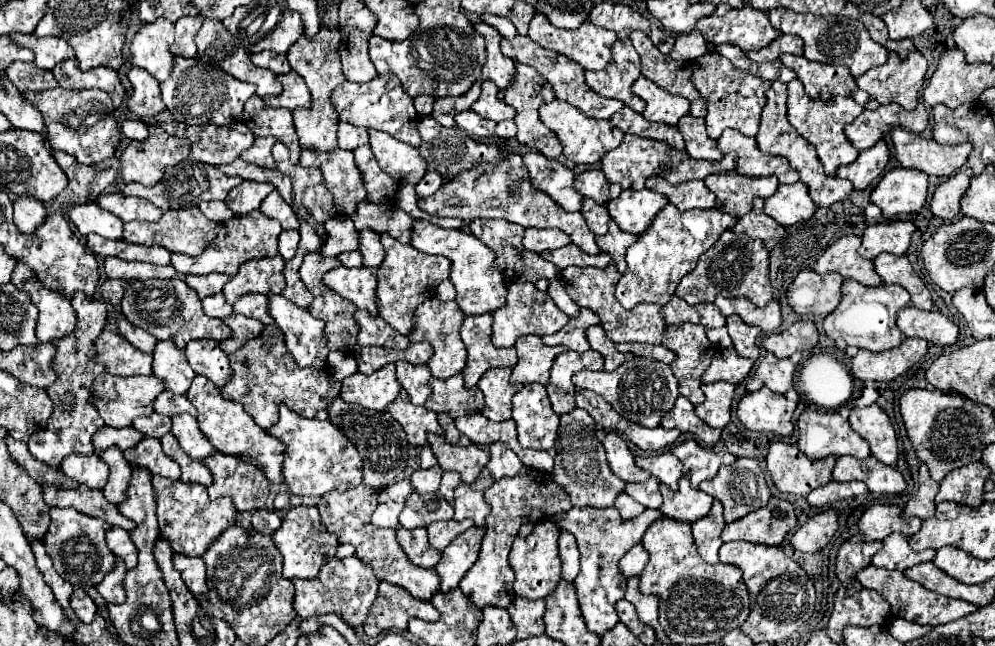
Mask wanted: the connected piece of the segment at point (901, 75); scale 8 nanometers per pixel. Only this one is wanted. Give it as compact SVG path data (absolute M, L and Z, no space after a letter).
M890 51L888 61L884 65L872 67L862 77L858 77L856 83L858 83L858 87L862 91L866 91L870 95L870 99L878 101L880 105L898 103L904 109L914 109L918 105L918 93L922 91L926 67L928 67L928 63L926 63L926 59L924 59L924 55L920 51L910 51L910 55L906 59L900 59L898 53Z

